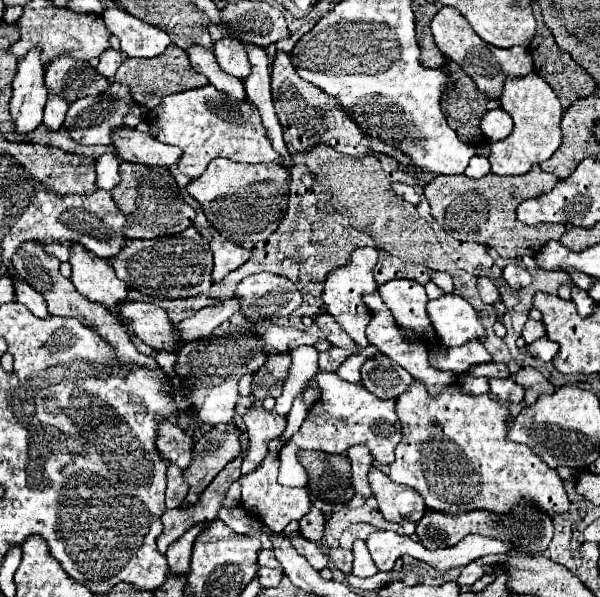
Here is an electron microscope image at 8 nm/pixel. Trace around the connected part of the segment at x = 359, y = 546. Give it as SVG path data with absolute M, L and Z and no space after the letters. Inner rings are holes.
M357 540L353 544L353 554L355 554L355 560L353 560L353 574L359 576L359 578L369 578L377 572L377 566L367 550L367 544L363 540Z

